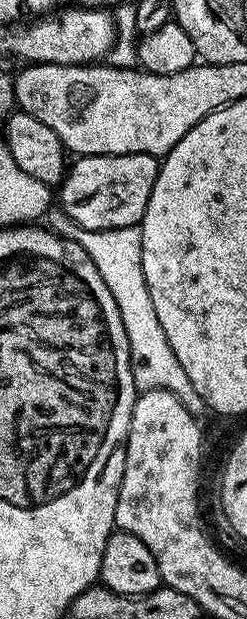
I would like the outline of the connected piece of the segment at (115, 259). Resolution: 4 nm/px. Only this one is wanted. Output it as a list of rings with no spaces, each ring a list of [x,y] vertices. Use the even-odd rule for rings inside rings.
[[[55,206],[48,211],[45,224],[58,236],[66,236],[77,242],[93,258],[93,266],[97,266],[97,274],[105,278],[105,286],[109,286],[109,294],[113,294],[113,302],[117,302],[117,310],[121,310],[121,326],[125,326],[125,338],[129,338],[129,358],[131,373],[136,393],[149,390],[165,390],[189,410],[197,418],[208,406],[197,394],[193,382],[189,382],[189,374],[185,374],[181,362],[177,362],[177,354],[173,354],[173,346],[169,346],[169,338],[165,338],[165,330],[161,330],[161,322],[157,318],[157,310],[153,306],[153,298],[149,298],[149,286],[145,282],[145,270],[141,266],[142,231],[138,227],[114,228],[113,230],[97,230],[84,232],[77,230],[75,223]]]

